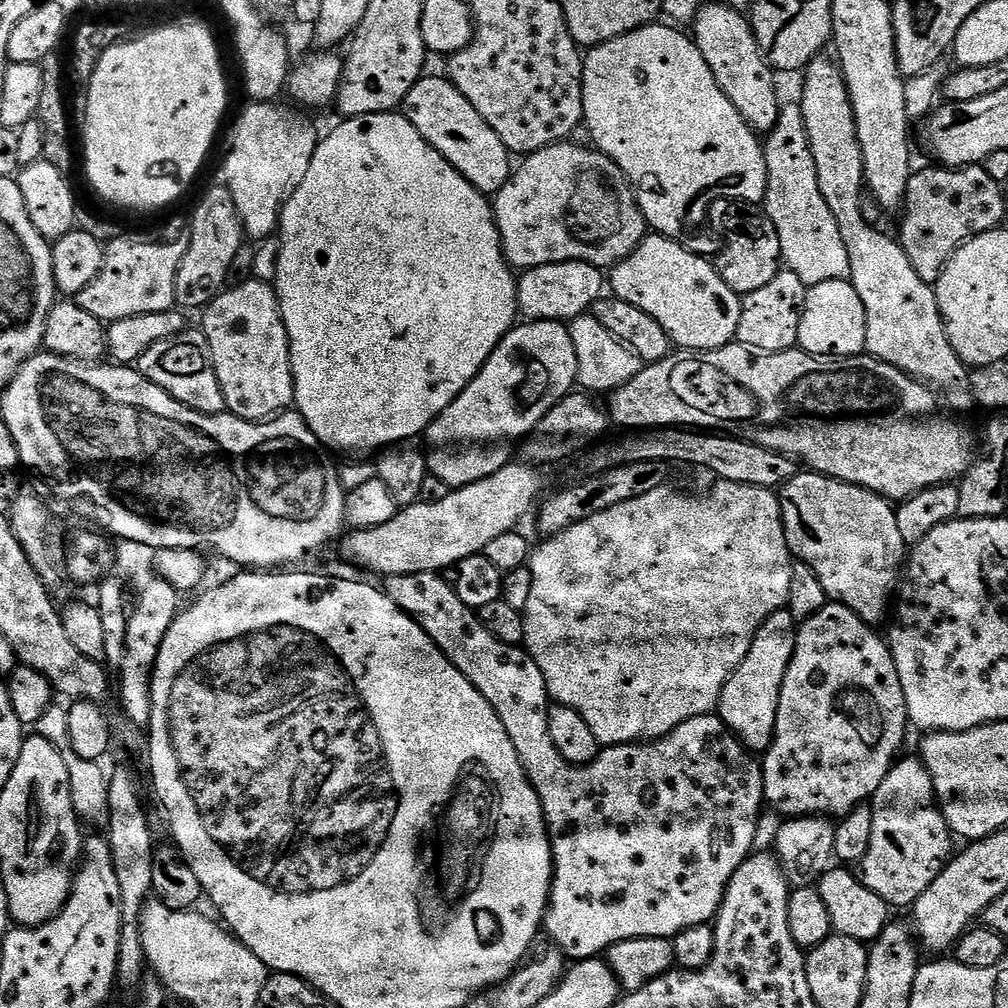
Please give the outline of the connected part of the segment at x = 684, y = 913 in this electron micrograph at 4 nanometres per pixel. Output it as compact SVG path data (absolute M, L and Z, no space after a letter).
M419 572L413 576L389 576L383 581L383 591L398 607L411 616L419 624L420 629L428 635L438 647L448 655L448 661L471 682L477 690L494 706L502 726L506 726L506 734L510 734L510 742L514 742L514 750L518 750L518 758L528 775L529 782L540 796L544 807L544 820L548 824L548 837L552 839L552 894L548 911L545 915L543 927L546 929L547 939L555 944L569 961L579 962L590 960L607 953L608 947L617 944L619 940L642 938L643 936L677 936L684 928L693 928L699 924L715 921L721 904L724 903L724 891L738 866L747 860L753 851L752 843L756 837L756 828L762 819L762 805L764 804L764 774L762 764L753 753L749 752L725 726L719 715L695 716L679 724L669 736L662 736L651 742L637 742L635 744L618 744L608 746L601 751L599 756L593 758L588 764L571 764L550 742L546 713L550 707L548 687L542 678L542 670L529 656L523 647L515 644L504 644L494 634L487 632L482 626L479 615L473 609L467 608L454 594L447 579L435 572Z

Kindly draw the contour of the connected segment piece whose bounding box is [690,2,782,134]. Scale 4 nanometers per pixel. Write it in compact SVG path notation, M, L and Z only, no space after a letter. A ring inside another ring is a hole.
M706 2L691 21L690 32L696 41L706 66L714 74L718 86L734 102L738 114L757 134L766 134L774 126L782 105L775 97L774 69L764 59L764 51L758 46L751 19L741 9L731 8L728 3Z

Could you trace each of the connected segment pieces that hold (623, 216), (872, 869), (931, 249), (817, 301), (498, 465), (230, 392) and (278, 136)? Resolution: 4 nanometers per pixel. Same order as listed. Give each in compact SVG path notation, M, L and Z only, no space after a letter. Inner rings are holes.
M572 143L551 144L548 148L527 153L502 190L495 193L496 225L500 231L504 257L513 269L527 270L567 260L581 260L601 270L608 270L620 260L625 260L644 241L644 215L622 169L605 152Z
M919 758L904 759L897 759L882 786L872 795L874 830L870 830L866 858L858 865L858 875L864 885L893 909L907 909L915 904L954 855L954 834L944 821L943 811L937 807L936 791L927 766Z
M969 166L966 168L924 168L913 171L906 186L906 194L902 205L904 217L900 220L900 245L906 250L906 258L910 258L910 266L918 270L918 278L922 282L935 285L942 270L950 262L950 258L972 236L990 232L1001 227L1004 220L1004 192L1001 181L990 178L987 167Z
M848 280L822 282L808 288L808 297L800 315L799 347L811 356L859 356L865 351L866 310L858 290Z
M538 320L520 322L506 333L502 342L490 354L490 358L482 366L482 370L454 398L446 410L428 427L426 439L426 459L431 475L448 484L449 489L464 488L479 480L490 478L498 470L502 470L514 456L514 449L529 436L546 418L546 414L557 402L573 391L578 380L578 354L572 341L572 333L559 320Z
M258 279L247 280L245 284L231 285L220 293L211 304L203 309L204 325L202 331L208 339L208 355L218 374L222 386L224 407L233 416L253 422L267 422L291 409L296 399L292 363L288 349L288 335L284 319L280 316L280 298L272 284L263 284Z
M249 103L224 164L224 186L239 212L245 237L254 242L269 239L277 231L279 211L292 188L306 176L320 141L320 133L307 113L280 103Z

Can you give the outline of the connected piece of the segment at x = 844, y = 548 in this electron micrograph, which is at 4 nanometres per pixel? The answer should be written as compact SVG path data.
M811 470L797 471L779 489L778 495L780 520L784 523L784 533L793 557L811 566L814 574L818 574L829 601L845 604L870 626L879 625L884 607L888 604L888 595L891 592L893 595L906 560L906 545L898 530L896 508L870 490L835 480L833 476L821 476Z

